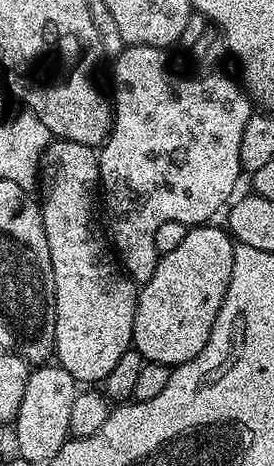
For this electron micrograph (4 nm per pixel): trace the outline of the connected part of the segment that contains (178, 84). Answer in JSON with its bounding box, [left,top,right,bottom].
[97,45,253,285]

